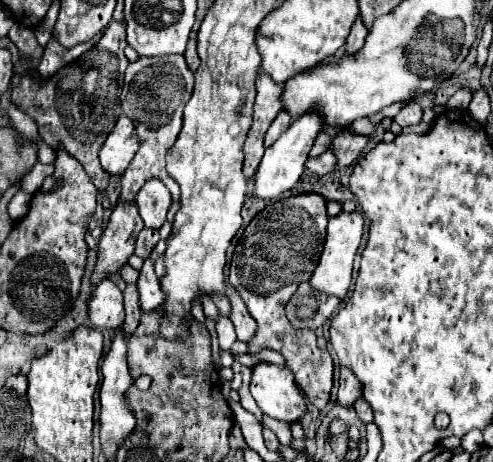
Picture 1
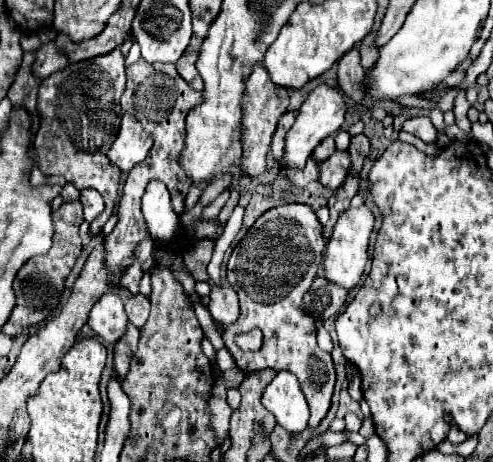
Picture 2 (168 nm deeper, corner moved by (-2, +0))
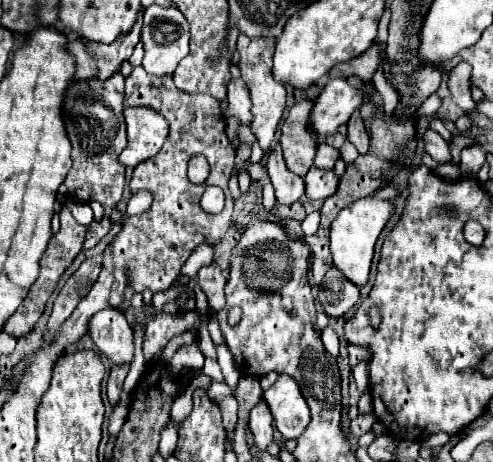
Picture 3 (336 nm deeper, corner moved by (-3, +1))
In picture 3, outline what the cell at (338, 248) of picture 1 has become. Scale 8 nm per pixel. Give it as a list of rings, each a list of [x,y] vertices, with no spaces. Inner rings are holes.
[[[361,197],[349,207],[345,207],[337,219],[331,225],[331,255],[333,255],[333,265],[357,287],[363,287],[369,279],[369,269],[371,269],[371,259],[373,259],[373,247],[383,231],[385,223],[393,215],[395,205],[387,199],[377,199],[377,197]]]

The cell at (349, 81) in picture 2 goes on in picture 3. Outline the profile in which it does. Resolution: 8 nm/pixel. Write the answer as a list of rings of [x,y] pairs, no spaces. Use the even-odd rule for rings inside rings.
[[[359,111],[353,113],[353,117],[349,119],[347,127],[349,127],[347,139],[355,145],[359,155],[367,155],[367,151],[369,151],[369,133],[367,133],[367,129],[363,125],[363,119],[359,117]]]

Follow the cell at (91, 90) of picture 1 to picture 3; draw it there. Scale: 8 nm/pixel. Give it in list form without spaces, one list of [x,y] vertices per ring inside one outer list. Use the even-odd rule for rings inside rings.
[[[115,73],[111,79],[89,79],[73,81],[67,89],[63,121],[67,135],[73,145],[73,167],[67,173],[65,187],[77,201],[99,201],[105,209],[105,217],[99,221],[99,227],[87,227],[85,249],[95,247],[111,229],[111,211],[119,203],[125,187],[125,167],[119,163],[119,151],[127,145],[127,131],[123,123],[123,91],[125,79],[121,73]]]

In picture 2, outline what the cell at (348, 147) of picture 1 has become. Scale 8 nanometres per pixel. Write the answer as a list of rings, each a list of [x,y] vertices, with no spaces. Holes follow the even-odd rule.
[[[334,150],[330,158],[326,158],[320,164],[320,182],[326,188],[340,188],[348,176],[350,170],[350,154],[348,150]]]

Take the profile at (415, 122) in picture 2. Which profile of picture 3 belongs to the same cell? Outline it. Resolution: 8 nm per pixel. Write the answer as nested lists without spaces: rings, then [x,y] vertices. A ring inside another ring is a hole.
[[[427,131],[425,133],[425,151],[439,163],[451,163],[451,153],[449,153],[449,145],[443,141],[443,137],[435,131]]]

